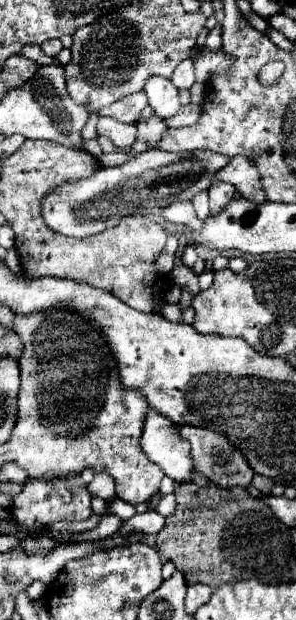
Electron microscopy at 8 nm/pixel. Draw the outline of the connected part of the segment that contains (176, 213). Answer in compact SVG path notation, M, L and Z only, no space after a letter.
M177 201L177 203L171 203L163 209L163 219L165 221L171 221L175 225L185 225L189 227L191 231L199 231L203 227L203 221L199 221L195 215L193 215L193 205L191 201Z

